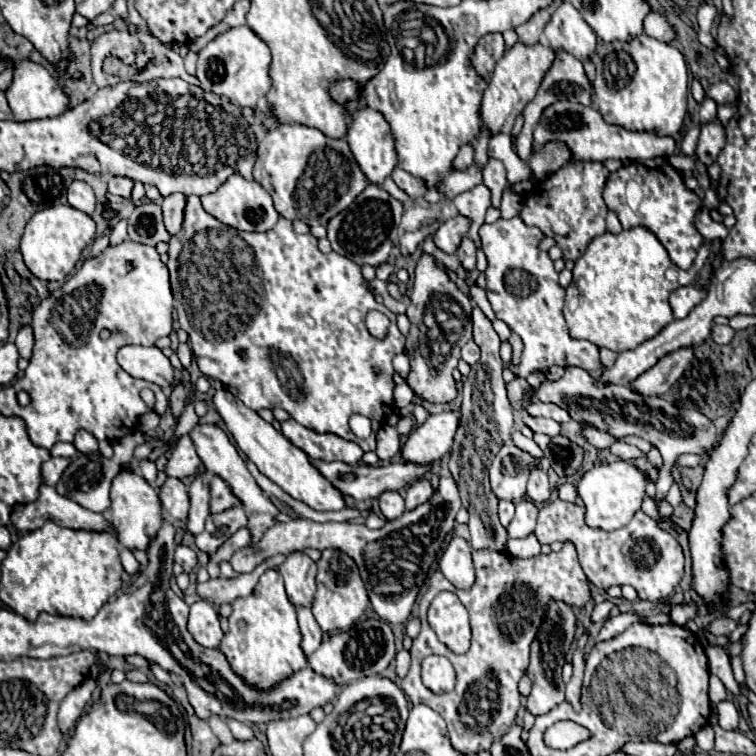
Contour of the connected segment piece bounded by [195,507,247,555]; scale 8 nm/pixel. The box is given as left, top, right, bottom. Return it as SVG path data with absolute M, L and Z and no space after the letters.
M231 507L219 515L209 515L203 533L195 537L195 545L211 555L219 545L223 545L223 541L227 541L227 537L231 537L237 529L245 525L247 517L243 507Z

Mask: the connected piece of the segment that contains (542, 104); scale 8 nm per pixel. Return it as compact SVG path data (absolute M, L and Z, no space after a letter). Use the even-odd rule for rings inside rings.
M559 49L559 51L555 51L555 59L553 59L553 63L551 63L551 69L545 73L545 77L543 77L543 81L541 81L541 85L539 85L539 91L537 91L535 99L529 101L529 103L525 105L525 109L523 109L523 119L525 119L525 123L523 123L521 135L519 135L517 141L515 141L515 151L517 151L517 155L519 155L523 161L527 161L529 155L531 155L531 133L533 133L535 125L539 123L539 117L541 117L543 109L545 109L547 105L551 105L553 101L561 99L561 97L563 97L563 99L569 99L569 101L575 101L575 103L591 105L589 79L587 79L587 75L585 75L585 71L583 71L583 63L581 63L579 59L575 59L575 57L571 57L567 51L561 51L561 49Z

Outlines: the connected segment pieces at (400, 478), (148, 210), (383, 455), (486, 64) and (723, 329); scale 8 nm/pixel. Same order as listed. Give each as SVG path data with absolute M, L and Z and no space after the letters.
M311 459L311 463L315 465L315 469L329 479L329 483L341 493L341 495L351 495L357 501L363 499L377 499L383 491L399 491L401 487L405 487L407 483L411 483L413 479L423 477L425 473L429 473L431 465L403 465L399 461L391 461L389 465L381 465L381 467L371 467L365 463L357 463L357 465L347 465L343 461L319 461L319 459Z
M155 203L137 205L135 211L131 213L131 219L127 219L127 223L129 223L129 239L135 243L155 247L159 241L171 239L171 235L163 229L161 209Z
M383 425L379 431L377 431L377 457L381 461L389 461L391 457L395 457L401 449L401 443L399 443L399 433L393 425Z
M489 33L489 35L481 37L479 43L475 45L475 51L473 51L473 57L471 57L475 73L481 79L489 81L493 67L495 67L497 59L503 57L503 53L505 53L505 43L503 43L501 33Z
M713 325L713 341L719 345L727 345L731 343L735 335L735 329L731 329L729 325Z

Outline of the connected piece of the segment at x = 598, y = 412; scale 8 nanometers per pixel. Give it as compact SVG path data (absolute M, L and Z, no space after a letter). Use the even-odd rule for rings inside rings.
M567 367L565 375L561 379L557 379L557 381L545 379L539 387L529 387L529 389L533 393L533 397L531 397L533 401L559 405L565 411L569 411L573 421L577 421L581 425L591 425L599 431L609 433L615 439L635 435L635 437L649 441L653 447L657 447L663 457L663 465L665 465L655 482L657 508L674 482L671 465L675 463L675 459L683 453L705 455L707 449L711 449L717 439L713 423L707 417L703 417L703 413L691 411L691 409L679 409L661 397L643 397L643 395L635 393L631 387L603 383L579 367Z

